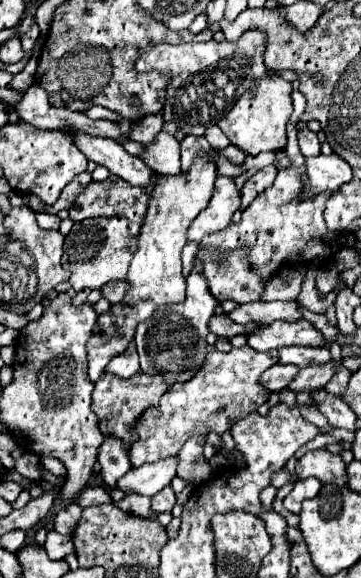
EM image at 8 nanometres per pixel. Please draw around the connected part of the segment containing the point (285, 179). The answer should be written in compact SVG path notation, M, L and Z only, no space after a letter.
M293 90L293 116L289 120L289 144L285 152L289 158L295 162L291 168L281 170L275 178L272 186L265 189L245 210L241 216L239 224L229 224L225 230L213 232L211 236L205 236L199 244L199 248L215 248L215 252L231 252L235 248L247 248L247 260L263 280L271 280L277 270L283 264L299 264L299 262L309 262L309 264L323 264L327 266L331 262L331 256L335 256L335 250L341 250L345 244L339 238L337 232L331 232L325 224L323 210L325 202L331 196L331 192L300 198L299 191L302 188L301 175L305 171L305 158L299 152L297 146L297 130L295 124L303 114L305 108L305 98L299 90Z

